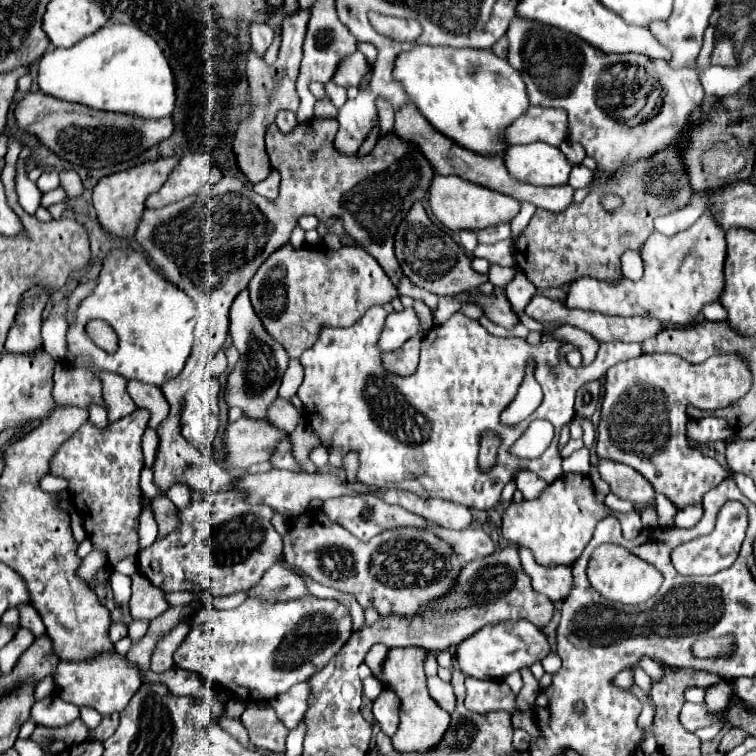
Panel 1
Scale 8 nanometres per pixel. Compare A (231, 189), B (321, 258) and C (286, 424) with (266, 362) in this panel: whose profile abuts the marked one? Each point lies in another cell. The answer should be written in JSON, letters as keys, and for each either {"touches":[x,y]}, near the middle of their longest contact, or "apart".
{"A":{"touches":[230,310]},"B":{"touches":[264,326]},"C":{"touches":[269,406]}}

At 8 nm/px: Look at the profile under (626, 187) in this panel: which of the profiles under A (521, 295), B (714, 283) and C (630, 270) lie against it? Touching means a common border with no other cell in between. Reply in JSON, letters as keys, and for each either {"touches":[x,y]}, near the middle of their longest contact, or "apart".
{"A":{"touches":[527,277]},"B":{"touches":[595,278]},"C":{"touches":[621,257]}}

